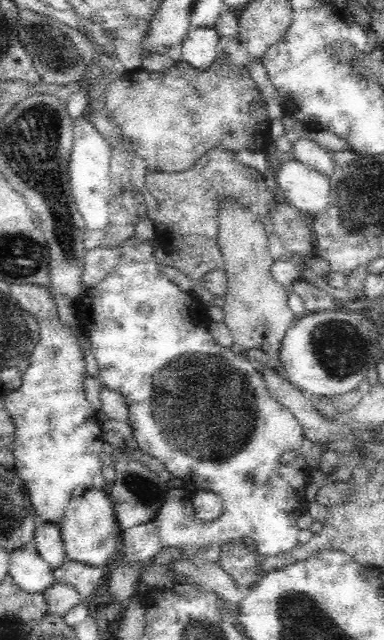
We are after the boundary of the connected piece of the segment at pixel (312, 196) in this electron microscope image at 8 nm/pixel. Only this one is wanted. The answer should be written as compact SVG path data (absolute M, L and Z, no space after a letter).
M296 159L279 163L276 171L279 198L293 204L302 213L317 215L329 205L327 175Z

